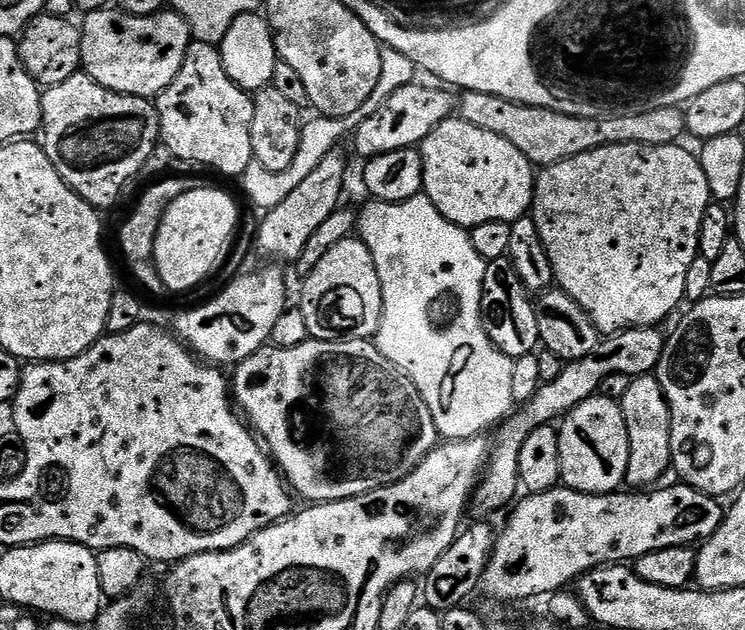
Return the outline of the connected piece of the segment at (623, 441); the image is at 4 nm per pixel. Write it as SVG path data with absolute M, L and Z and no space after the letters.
M599 394L591 396L563 417L558 431L562 450L560 478L563 487L573 488L576 492L589 492L592 496L603 496L615 493L619 489L616 487L624 484L630 458L630 442L617 401Z

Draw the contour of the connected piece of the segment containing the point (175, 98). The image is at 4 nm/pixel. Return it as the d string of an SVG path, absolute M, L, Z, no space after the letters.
M192 43L178 78L155 97L160 119L160 139L173 157L217 168L224 176L243 177L252 162L250 130L254 122L253 97L239 88L222 66L220 49L214 44Z

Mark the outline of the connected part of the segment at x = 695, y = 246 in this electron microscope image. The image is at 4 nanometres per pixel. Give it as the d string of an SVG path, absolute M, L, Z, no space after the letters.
M607 144L604 148L595 148L586 154L578 154L574 158L566 158L557 164L547 165L537 175L536 193L532 196L530 215L538 226L538 234L542 234L542 242L546 246L546 254L550 254L550 266L555 283L563 288L566 294L586 310L596 323L601 334L620 332L624 328L645 328L663 325L663 320L685 299L686 276L690 264L694 262L700 250L700 227L702 214L706 214L712 200L710 186L706 186L706 174L702 174L702 166L695 151L687 152L675 144Z

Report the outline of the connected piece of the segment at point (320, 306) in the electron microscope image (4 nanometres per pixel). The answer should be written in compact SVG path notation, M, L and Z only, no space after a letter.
M349 238L338 242L318 266L303 277L304 289L300 292L300 304L298 311L302 318L306 318L309 337L313 340L339 340L347 338L350 340L367 340L375 337L380 329L380 319L384 316L384 305L386 303L386 290L380 284L378 270L374 266L372 252L359 238Z

